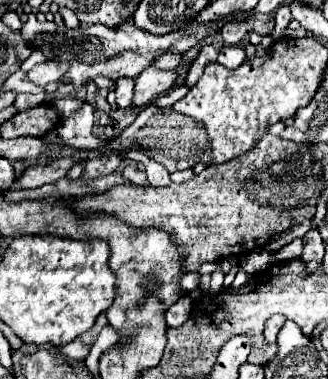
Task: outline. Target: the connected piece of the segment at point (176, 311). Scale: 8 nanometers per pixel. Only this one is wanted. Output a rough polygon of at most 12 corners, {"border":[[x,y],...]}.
{"border":[[182,296],[166,312],[168,326],[188,320],[192,300]]}

